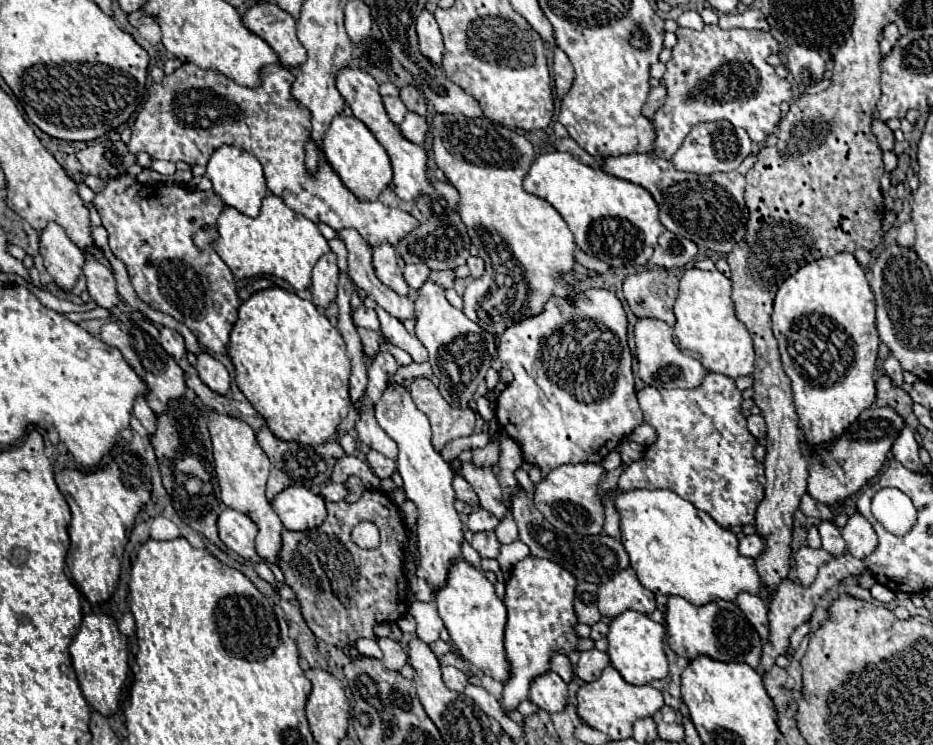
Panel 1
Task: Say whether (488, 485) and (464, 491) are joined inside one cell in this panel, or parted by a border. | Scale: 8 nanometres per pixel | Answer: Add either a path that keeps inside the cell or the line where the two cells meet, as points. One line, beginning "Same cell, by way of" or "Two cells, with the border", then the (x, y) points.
Two cells, with the border (458, 474), (465, 478), (476, 491), (479, 498), (478, 506)

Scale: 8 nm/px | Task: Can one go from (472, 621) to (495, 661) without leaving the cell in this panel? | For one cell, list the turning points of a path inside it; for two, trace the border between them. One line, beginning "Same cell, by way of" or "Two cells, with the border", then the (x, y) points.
Same cell, by way of (486, 645)

